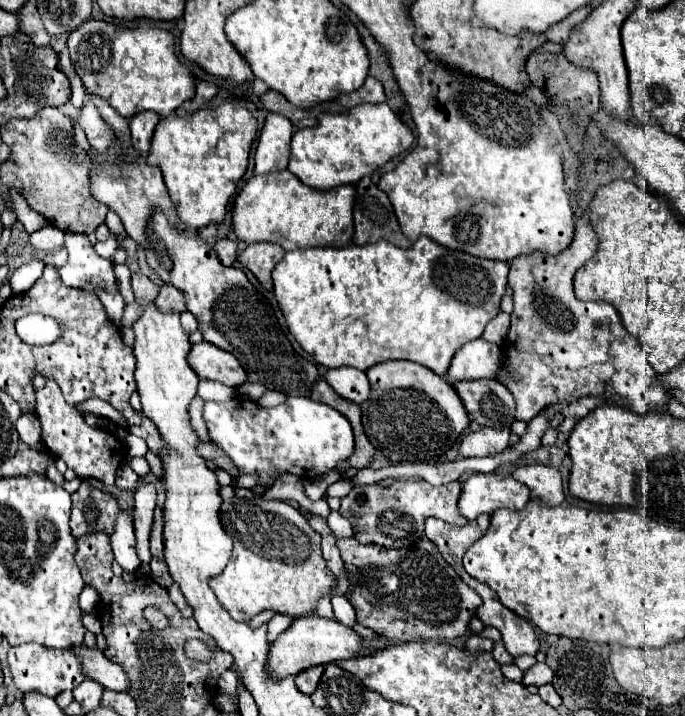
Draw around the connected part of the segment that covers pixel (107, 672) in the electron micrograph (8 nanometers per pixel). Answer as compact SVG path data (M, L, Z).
M82 642L74 646L74 652L82 656L82 672L86 672L86 678L98 680L98 684L102 684L108 690L116 690L116 692L128 690L128 678L124 670L118 664L110 662L98 646L90 648Z

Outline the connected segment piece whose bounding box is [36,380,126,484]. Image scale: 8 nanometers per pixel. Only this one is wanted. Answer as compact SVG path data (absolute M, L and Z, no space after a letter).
M48 380L48 384L36 392L36 416L42 424L42 440L46 448L62 458L68 468L76 472L78 478L96 478L104 484L114 484L116 470L126 460L126 446L114 434L102 432L102 428L92 428L84 422L84 416L76 412L74 406L66 404L58 384Z

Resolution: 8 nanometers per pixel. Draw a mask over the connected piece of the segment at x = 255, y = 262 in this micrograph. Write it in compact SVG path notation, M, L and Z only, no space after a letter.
M260 242L260 244L250 244L238 256L238 262L244 268L248 268L266 290L272 290L272 270L282 260L284 254L286 254L286 250L278 244Z

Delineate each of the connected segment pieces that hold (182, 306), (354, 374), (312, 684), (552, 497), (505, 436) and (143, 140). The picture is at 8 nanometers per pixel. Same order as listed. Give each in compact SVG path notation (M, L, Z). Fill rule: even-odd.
M164 284L160 288L158 298L154 300L156 308L162 308L162 312L178 312L182 314L186 310L186 302L184 302L184 294L180 290L176 290L170 284Z
M342 366L334 370L324 370L324 380L334 388L334 392L338 392L338 396L356 404L362 404L370 394L368 378L358 368Z
M314 666L314 668L308 668L308 670L300 672L300 674L296 676L296 686L298 686L298 690L300 690L302 694L308 694L308 696L310 696L310 694L316 690L316 684L318 684L322 672L324 672L324 666Z
M530 464L520 466L512 476L522 484L526 484L532 492L532 498L538 498L546 506L560 506L564 502L562 478L558 468L550 468L544 464Z
M484 428L478 432L470 432L464 436L460 446L460 456L494 456L504 452L510 446L510 430L508 428Z
M140 112L138 116L130 118L130 132L132 132L132 148L142 152L144 156L150 150L150 140L154 134L154 128L158 124L158 114L154 112Z

